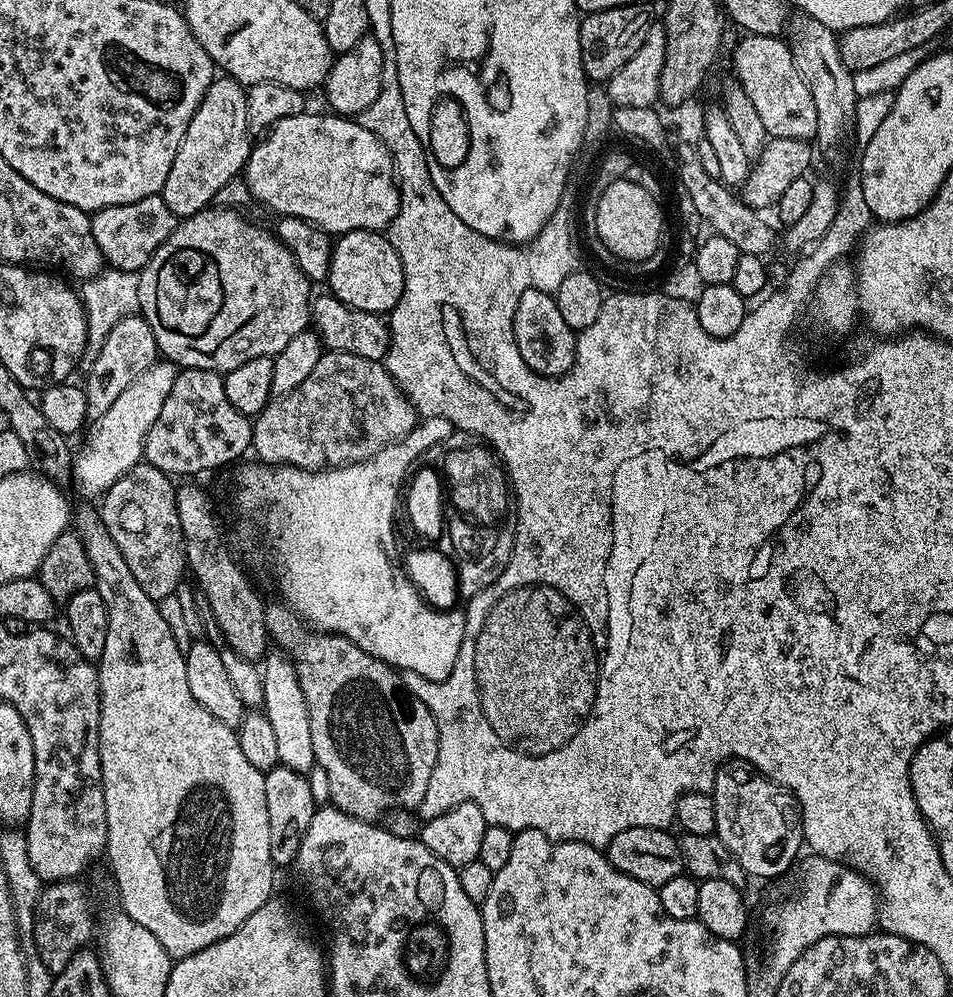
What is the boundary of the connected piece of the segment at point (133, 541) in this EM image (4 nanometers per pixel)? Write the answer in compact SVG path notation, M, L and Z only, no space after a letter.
M141 462L108 489L104 498L105 513L102 511L100 516L133 571L138 586L157 602L174 594L187 573L176 489L173 479L165 472L153 464Z

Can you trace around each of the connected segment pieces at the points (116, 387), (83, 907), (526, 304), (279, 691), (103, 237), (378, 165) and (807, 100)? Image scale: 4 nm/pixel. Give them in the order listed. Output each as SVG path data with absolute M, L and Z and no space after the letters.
M137 314L122 318L110 334L106 334L106 342L102 342L102 350L98 350L96 356L91 357L92 369L88 372L88 381L83 381L82 387L88 402L89 417L95 418L106 414L110 406L114 406L115 400L122 395L122 390L138 378L138 374L145 372L151 364L157 363L158 349L154 330L150 330L150 322L146 322L143 316Z
M79 879L57 880L41 887L40 897L34 910L34 946L38 946L38 958L46 965L46 970L54 974L63 970L66 962L85 951L98 932L96 912L92 900Z
M531 288L522 294L518 310L514 314L514 338L518 342L518 354L522 354L522 362L526 362L526 366L530 366L530 370L540 376L565 376L574 366L577 333L570 326L566 326L553 293Z
M272 650L263 657L262 671L262 687L265 690L262 710L266 718L270 718L270 727L274 730L274 743L278 745L280 764L290 770L298 770L306 774L316 765L316 755L314 754L314 741L310 735L310 710L306 706L306 694L302 692L302 682L298 682L296 667L292 665L292 659L287 654Z
M163 195L142 198L142 202L130 202L126 206L103 208L92 216L94 240L102 250L105 261L113 268L127 272L139 272L150 262L150 258L170 238L176 229L178 218L166 206Z
M305 110L294 114L294 118L282 118L272 128L269 128L266 135L253 147L251 154L248 156L248 162L244 166L242 178L248 184L248 191L251 199L260 204L265 204L270 211L276 212L277 217L293 216L302 218L310 222L316 228L321 228L323 232L329 234L343 234L353 232L354 230L370 230L371 232L384 232L389 222L398 214L400 205L400 186L396 182L396 171L392 165L392 155L390 150L370 130L366 130L360 124L359 119L349 118L337 114L327 114L328 116L319 116L316 112Z
M748 34L743 38L745 40L738 41L732 52L732 64L736 67L734 80L746 90L750 102L754 102L754 110L758 110L758 118L762 118L769 137L811 141L816 134L818 114L787 43L780 36Z

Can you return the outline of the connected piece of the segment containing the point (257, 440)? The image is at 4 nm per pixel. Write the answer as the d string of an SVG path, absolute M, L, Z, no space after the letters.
M325 351L320 357L318 366L314 366L314 370L310 370L306 382L302 382L302 386L298 386L294 390L290 390L290 394L273 399L267 407L263 408L260 415L255 417L252 425L252 446L251 451L257 452L259 459L263 463L273 466L291 466L293 468L306 468L309 470L323 470L325 468L341 468L347 464L357 464L363 460L368 460L374 454L378 454L386 446L399 442L403 436L410 434L410 430L414 430L414 426L418 423L418 413L412 407L411 400L404 395L404 391L394 382L394 378L388 372L387 367L379 360L371 360L370 358L358 358L358 354L350 354L349 352L329 352Z

